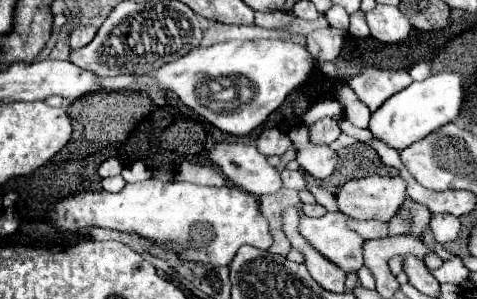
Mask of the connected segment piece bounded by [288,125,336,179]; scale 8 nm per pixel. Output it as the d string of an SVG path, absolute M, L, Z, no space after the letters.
M296 127L290 133L294 145L300 147L296 161L304 171L308 171L314 179L326 179L332 175L336 167L336 153L326 145L314 145L308 141L308 127Z

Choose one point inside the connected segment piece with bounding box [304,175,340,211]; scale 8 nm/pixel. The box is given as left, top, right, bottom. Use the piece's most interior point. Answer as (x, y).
(323, 196)

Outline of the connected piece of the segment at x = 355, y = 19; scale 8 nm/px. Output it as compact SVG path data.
M356 11L354 15L350 15L350 35L354 37L368 37L368 25L364 21L364 11Z

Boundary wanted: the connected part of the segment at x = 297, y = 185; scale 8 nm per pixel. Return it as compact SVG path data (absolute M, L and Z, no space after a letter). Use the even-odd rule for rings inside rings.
M284 169L284 171L282 171L282 183L284 183L284 187L288 187L288 189L296 189L296 191L306 189L306 183L304 183L300 171L288 171L288 169Z

